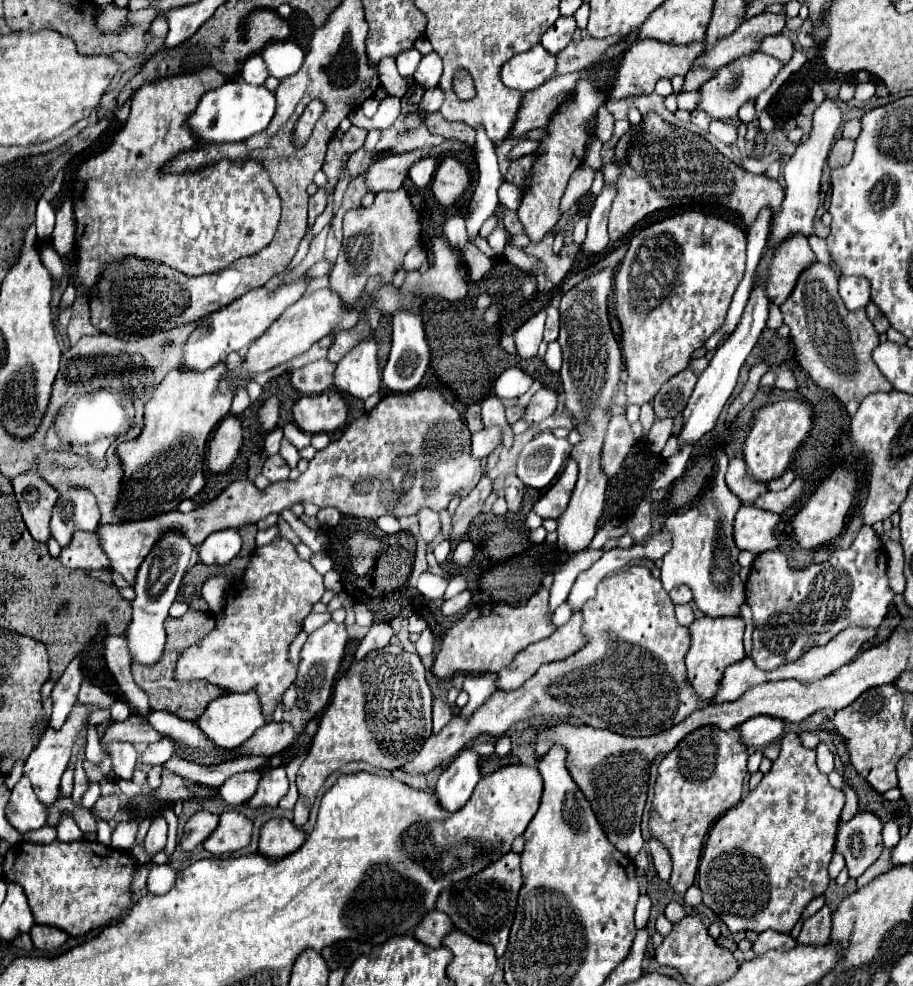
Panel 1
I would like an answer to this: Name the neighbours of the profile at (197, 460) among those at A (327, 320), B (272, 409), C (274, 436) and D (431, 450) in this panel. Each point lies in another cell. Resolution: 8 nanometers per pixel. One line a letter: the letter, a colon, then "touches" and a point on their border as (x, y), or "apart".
A: touches (218, 383)
B: apart
C: apart
D: touches (148, 518)

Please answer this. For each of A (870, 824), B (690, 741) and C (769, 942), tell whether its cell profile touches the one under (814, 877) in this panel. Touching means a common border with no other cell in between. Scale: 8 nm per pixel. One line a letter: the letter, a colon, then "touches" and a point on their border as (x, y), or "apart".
A: touches (835, 838)
B: touches (706, 839)
C: touches (775, 930)

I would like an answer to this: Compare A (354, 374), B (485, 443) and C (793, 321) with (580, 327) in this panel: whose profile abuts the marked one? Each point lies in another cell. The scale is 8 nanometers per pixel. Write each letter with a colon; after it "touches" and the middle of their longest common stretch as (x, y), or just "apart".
A: apart
B: apart
C: apart

